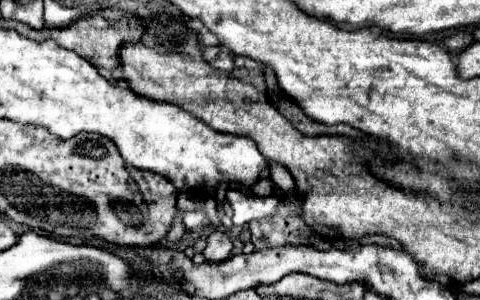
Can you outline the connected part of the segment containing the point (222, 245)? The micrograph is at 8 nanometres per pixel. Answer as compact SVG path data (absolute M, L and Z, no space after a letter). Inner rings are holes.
M214 230L208 236L208 246L204 248L204 256L208 262L222 262L230 256L230 250L232 250L232 242L230 242L228 234Z

